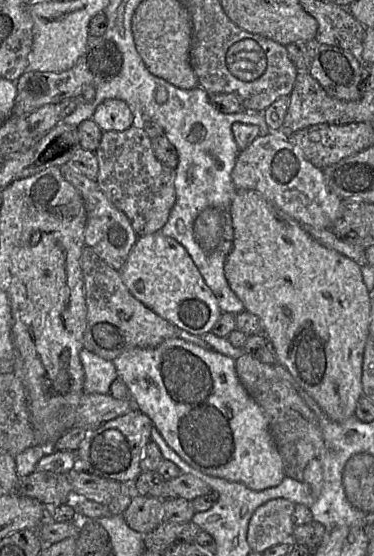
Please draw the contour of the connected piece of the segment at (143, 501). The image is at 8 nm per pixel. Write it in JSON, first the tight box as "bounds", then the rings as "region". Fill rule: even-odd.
{"bounds":[122,494,163,535],"region":[[[134,494],[122,516],[131,529],[145,535],[163,522],[163,500]]]}

